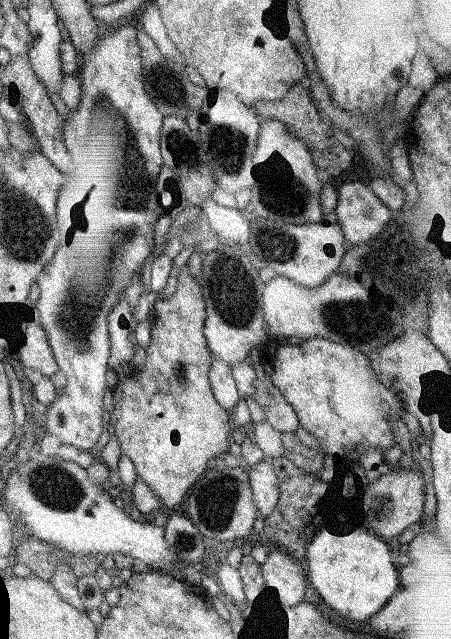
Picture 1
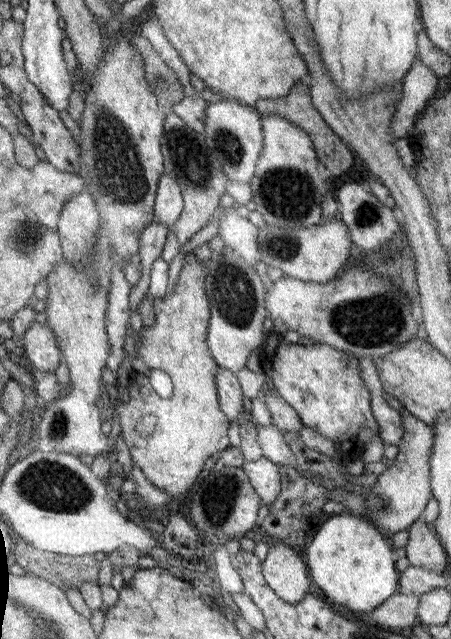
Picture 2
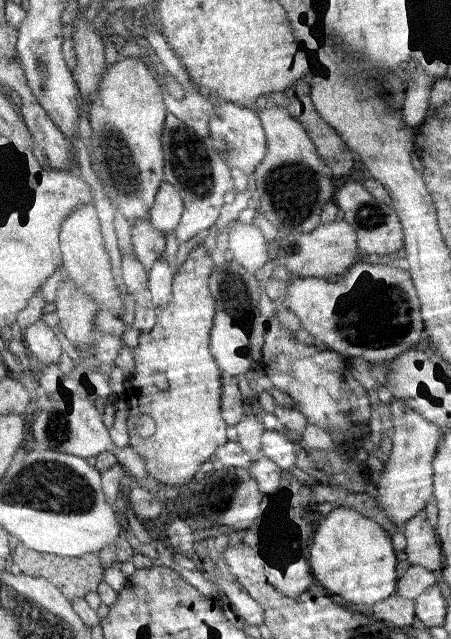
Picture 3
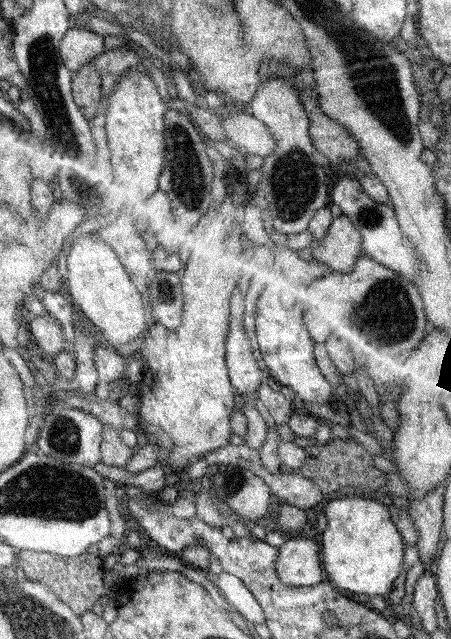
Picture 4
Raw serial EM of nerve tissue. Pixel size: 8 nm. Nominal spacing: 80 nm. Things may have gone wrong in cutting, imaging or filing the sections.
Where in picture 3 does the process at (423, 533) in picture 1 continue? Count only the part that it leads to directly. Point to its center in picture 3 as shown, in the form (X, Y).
(422, 548)

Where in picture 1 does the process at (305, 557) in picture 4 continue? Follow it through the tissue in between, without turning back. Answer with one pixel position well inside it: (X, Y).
(285, 581)

